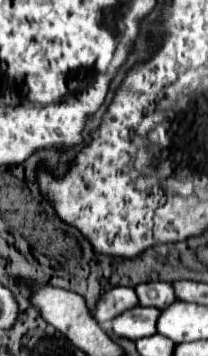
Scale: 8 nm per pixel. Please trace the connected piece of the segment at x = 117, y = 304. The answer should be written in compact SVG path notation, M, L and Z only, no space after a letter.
M115 287L99 299L97 309L95 309L95 319L99 323L105 323L105 321L109 323L117 315L121 315L137 305L139 305L139 299L131 287Z

